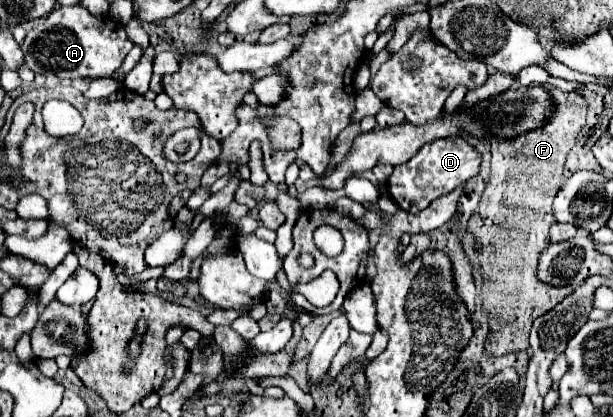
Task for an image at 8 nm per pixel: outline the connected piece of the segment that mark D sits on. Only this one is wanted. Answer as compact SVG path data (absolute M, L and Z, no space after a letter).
M462 137L436 139L432 143L426 143L410 161L394 167L394 173L388 179L388 191L400 209L408 213L418 213L424 207L428 207L434 199L466 183L470 175L478 171L478 167L480 155L468 141L464 141Z

